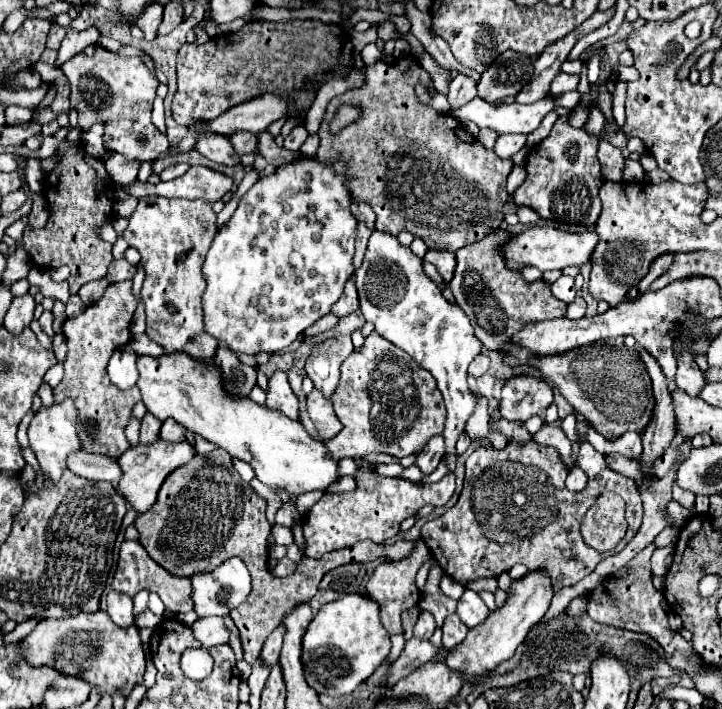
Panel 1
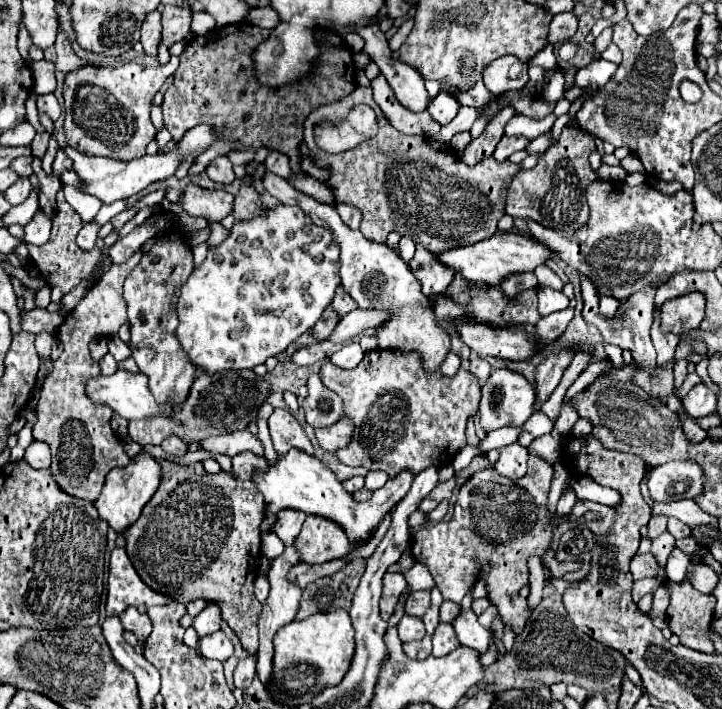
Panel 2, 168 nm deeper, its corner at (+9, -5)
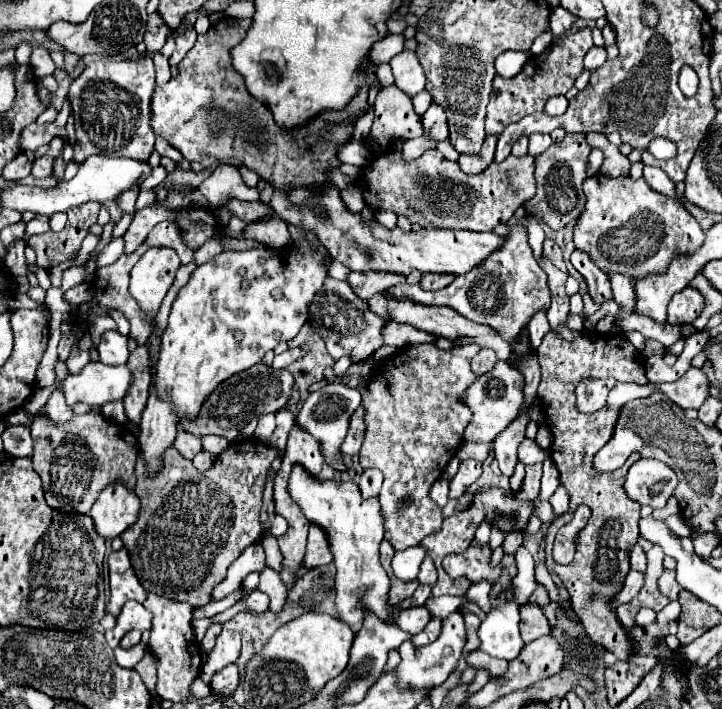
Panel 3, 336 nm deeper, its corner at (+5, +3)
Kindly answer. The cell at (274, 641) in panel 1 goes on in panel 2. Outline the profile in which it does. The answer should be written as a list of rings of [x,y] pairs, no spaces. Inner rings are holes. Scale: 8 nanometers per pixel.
[[[248,655],[246,659],[242,659],[234,671],[234,685],[240,689],[246,689],[256,673],[256,655]]]

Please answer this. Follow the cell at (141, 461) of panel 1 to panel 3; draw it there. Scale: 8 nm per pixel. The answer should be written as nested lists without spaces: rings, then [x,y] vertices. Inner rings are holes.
[[[112,483],[100,493],[88,515],[102,539],[114,539],[138,519],[138,511],[140,501],[136,493],[128,493],[122,483]]]

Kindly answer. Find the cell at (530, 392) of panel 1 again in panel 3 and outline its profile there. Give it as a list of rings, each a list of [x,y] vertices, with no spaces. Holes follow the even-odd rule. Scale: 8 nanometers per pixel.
[[[498,361],[492,371],[480,375],[476,379],[476,383],[470,389],[466,389],[466,395],[462,397],[466,407],[470,407],[470,411],[472,411],[470,425],[466,427],[462,439],[466,443],[468,441],[472,441],[472,443],[492,443],[496,439],[496,435],[502,433],[512,423],[512,419],[518,415],[518,409],[524,401],[522,387],[524,387],[522,373],[514,367],[510,367],[504,361]]]

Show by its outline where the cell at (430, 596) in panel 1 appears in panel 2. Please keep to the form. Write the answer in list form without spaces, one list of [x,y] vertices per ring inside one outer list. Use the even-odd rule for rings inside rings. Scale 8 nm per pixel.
[[[414,591],[406,599],[406,615],[424,617],[428,609],[430,609],[430,593],[428,591]]]

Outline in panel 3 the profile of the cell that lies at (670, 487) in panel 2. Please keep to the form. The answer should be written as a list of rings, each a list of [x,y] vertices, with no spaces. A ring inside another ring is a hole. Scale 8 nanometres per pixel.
[[[658,459],[636,461],[626,475],[626,495],[640,505],[650,505],[652,509],[664,507],[668,497],[674,493],[678,479],[674,471]]]

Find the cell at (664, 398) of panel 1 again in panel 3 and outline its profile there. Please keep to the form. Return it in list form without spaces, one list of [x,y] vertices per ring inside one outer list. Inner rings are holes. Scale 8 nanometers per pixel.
[[[574,249],[570,263],[584,277],[592,299],[601,305],[607,298],[613,297],[609,277],[595,263],[588,261],[588,257],[580,257],[578,253],[580,251]]]

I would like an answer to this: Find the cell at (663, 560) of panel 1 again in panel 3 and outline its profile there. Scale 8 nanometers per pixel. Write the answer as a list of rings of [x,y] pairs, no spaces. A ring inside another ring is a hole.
[[[638,543],[630,551],[630,567],[634,571],[640,571],[640,573],[646,571],[646,553],[644,553],[644,549]]]

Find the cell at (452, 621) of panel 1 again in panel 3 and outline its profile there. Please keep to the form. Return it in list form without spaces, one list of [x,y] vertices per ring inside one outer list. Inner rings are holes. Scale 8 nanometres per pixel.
[[[458,611],[444,619],[440,637],[434,643],[430,643],[428,647],[412,647],[410,641],[404,641],[398,647],[402,661],[394,669],[394,673],[398,675],[398,689],[416,691],[416,689],[434,689],[434,687],[442,685],[448,679],[448,675],[458,667],[458,659],[462,655],[464,643],[466,643],[466,629],[464,629],[464,619]]]

